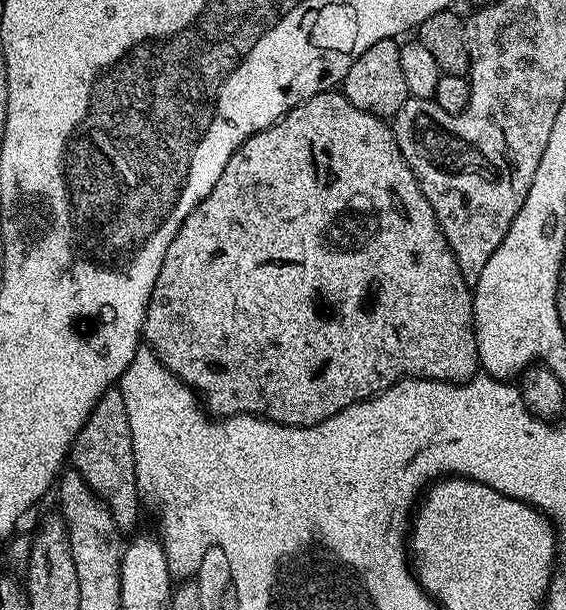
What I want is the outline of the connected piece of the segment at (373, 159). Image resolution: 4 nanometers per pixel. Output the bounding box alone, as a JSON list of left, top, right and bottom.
[142,92,480,426]

